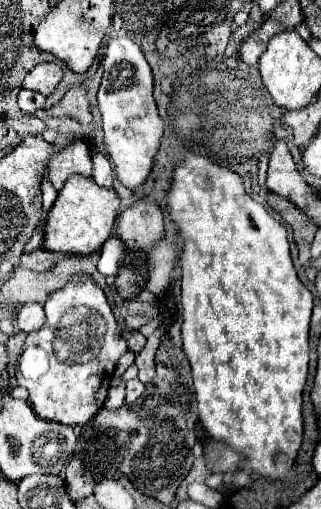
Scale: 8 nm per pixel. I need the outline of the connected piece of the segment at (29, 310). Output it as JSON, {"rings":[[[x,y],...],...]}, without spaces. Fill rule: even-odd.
{"rings":[[[40,303],[24,305],[16,315],[16,323],[24,333],[38,331],[44,325],[44,307]]]}

